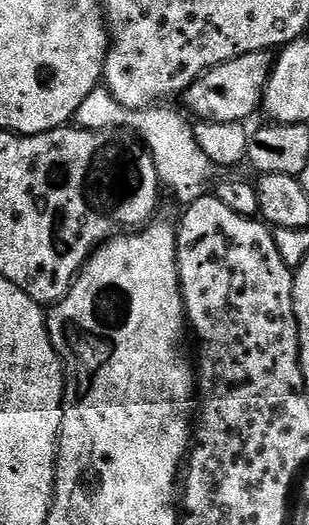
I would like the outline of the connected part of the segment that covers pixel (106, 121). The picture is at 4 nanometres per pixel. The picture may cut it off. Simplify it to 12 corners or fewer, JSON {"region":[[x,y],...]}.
{"region":[[100,85],[81,101],[86,131],[138,136],[160,184],[186,205],[222,180],[194,126],[167,106],[134,111]]}

